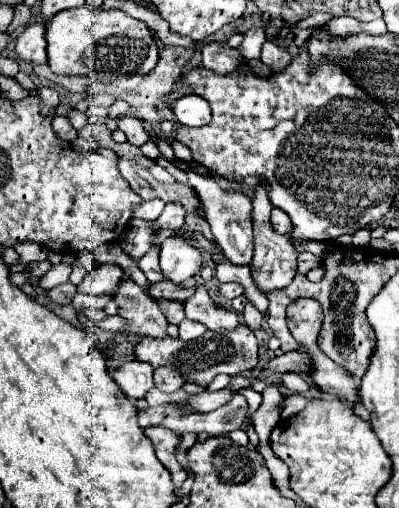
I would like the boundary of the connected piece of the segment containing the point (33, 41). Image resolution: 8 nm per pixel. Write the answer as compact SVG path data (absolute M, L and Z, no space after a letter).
M34 23L28 25L16 39L16 55L18 59L32 63L32 65L44 65L46 63L46 39L44 39L44 25Z

